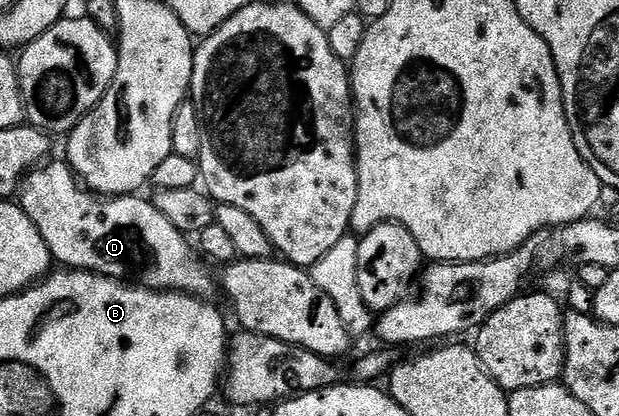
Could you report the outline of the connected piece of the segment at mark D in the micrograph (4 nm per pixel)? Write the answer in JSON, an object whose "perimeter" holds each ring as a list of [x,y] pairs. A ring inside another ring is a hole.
{"perimeter":[[[64,159],[49,163],[42,163],[26,175],[19,189],[19,203],[27,218],[35,222],[35,230],[43,234],[43,242],[47,242],[47,250],[51,250],[58,265],[79,272],[97,272],[101,276],[128,281],[134,286],[150,288],[153,292],[183,292],[198,298],[209,298],[213,288],[215,292],[215,276],[205,269],[206,261],[198,255],[194,245],[192,248],[185,241],[188,240],[186,233],[175,230],[175,226],[159,214],[152,199],[144,200],[141,194],[102,198],[83,186],[77,173]]]}

